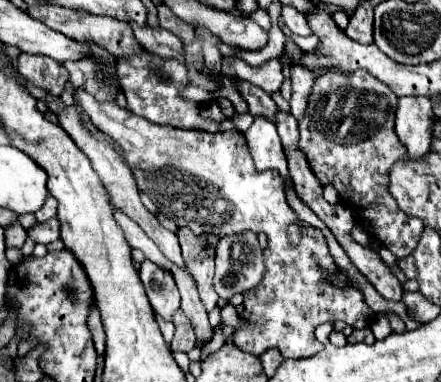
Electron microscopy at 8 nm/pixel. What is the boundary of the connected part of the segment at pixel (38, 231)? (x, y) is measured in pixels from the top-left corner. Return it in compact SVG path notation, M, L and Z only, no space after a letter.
M50 218L48 222L36 222L30 230L28 230L28 236L34 240L34 242L40 242L40 244L50 244L50 242L56 242L60 238L60 224L58 224L58 218Z

